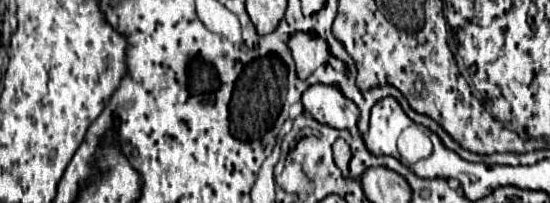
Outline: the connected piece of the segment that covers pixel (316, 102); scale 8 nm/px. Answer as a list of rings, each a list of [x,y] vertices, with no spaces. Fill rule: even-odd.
[[[310,85],[304,93],[302,93],[302,105],[304,109],[322,125],[334,127],[334,129],[352,129],[360,117],[360,111],[356,107],[354,101],[350,101],[348,97],[342,95],[342,91],[334,85]]]

